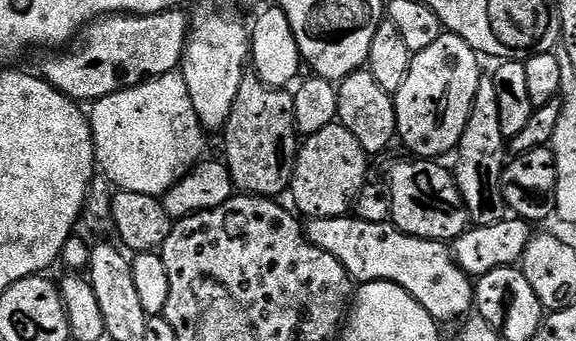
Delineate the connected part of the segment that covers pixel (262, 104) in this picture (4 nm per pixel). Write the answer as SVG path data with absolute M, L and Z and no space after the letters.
M247 77L239 85L239 95L231 109L231 117L223 132L225 138L224 162L233 178L233 186L238 192L262 197L281 197L290 190L293 178L293 163L299 150L299 136L293 116L293 96L288 90L269 87L257 77Z

